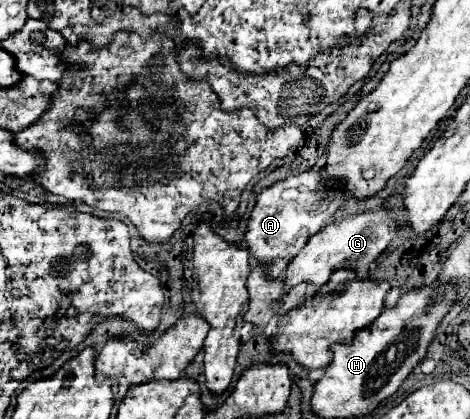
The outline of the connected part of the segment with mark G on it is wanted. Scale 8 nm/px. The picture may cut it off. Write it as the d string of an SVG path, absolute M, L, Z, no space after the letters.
M384 209L350 215L340 223L330 223L324 231L318 231L316 235L312 235L312 239L308 239L308 243L300 249L300 253L288 263L284 271L284 291L290 291L302 281L322 287L324 283L328 283L332 271L338 271L338 269L350 269L356 273L358 279L368 279L370 265L396 237L396 231L398 229L396 229L396 223L392 221L390 211L384 211Z

